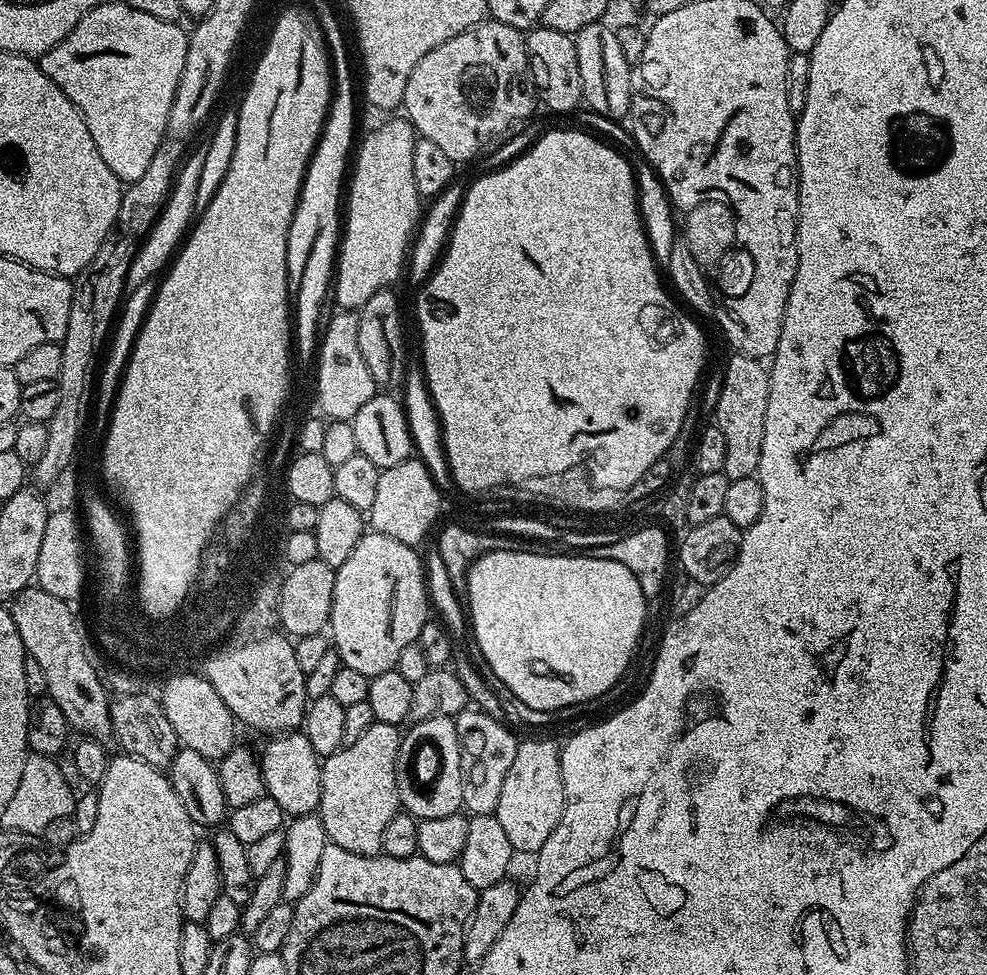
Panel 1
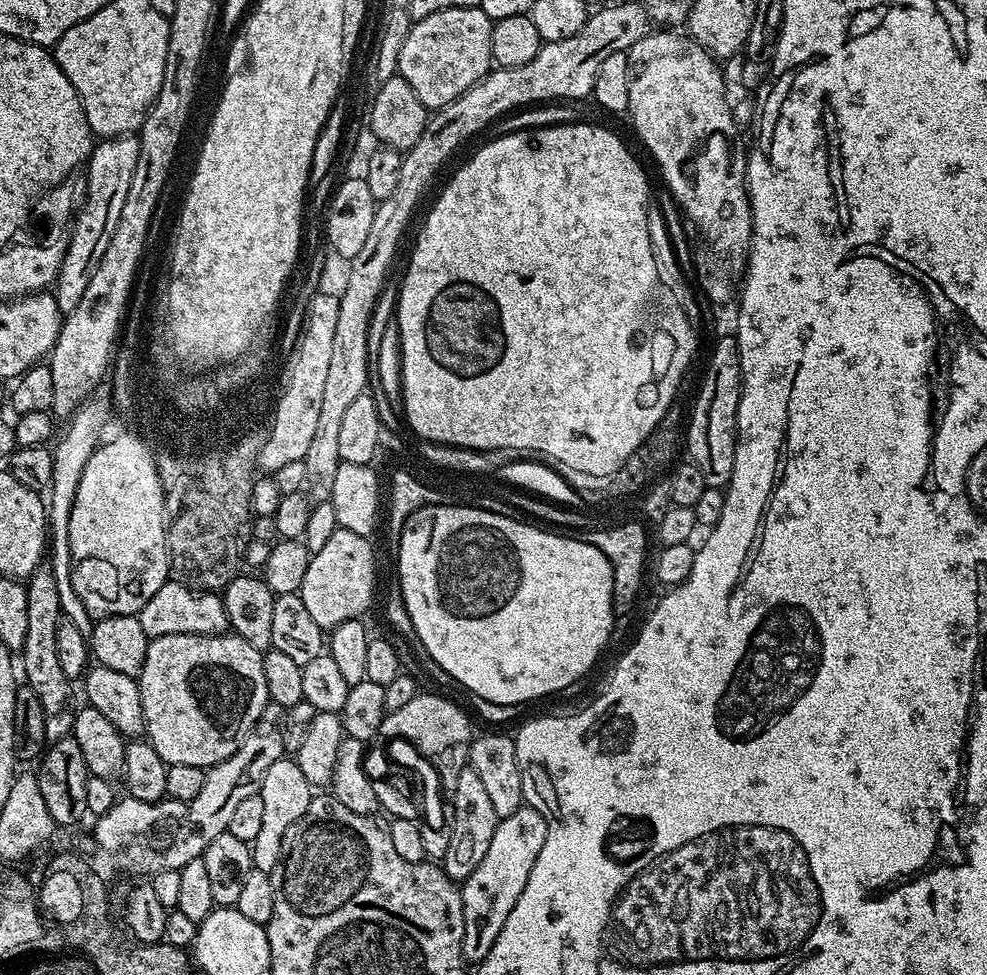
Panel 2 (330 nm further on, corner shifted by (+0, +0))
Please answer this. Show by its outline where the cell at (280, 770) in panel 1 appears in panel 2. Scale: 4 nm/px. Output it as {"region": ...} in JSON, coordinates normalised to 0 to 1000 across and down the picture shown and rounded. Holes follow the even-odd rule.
{"region":[[[168,650],[167,652],[156,652],[150,657],[148,667],[148,679],[142,684],[141,698],[142,711],[144,712],[144,732],[146,733],[146,749],[148,759],[154,763],[159,770],[160,776],[166,779],[169,785],[179,784],[180,786],[201,786],[205,789],[213,789],[221,782],[231,779],[241,769],[245,752],[259,746],[265,728],[273,722],[274,717],[271,710],[266,677],[268,670],[262,665],[253,663],[249,654],[238,650],[224,650],[221,652],[206,652],[205,650]]]}

